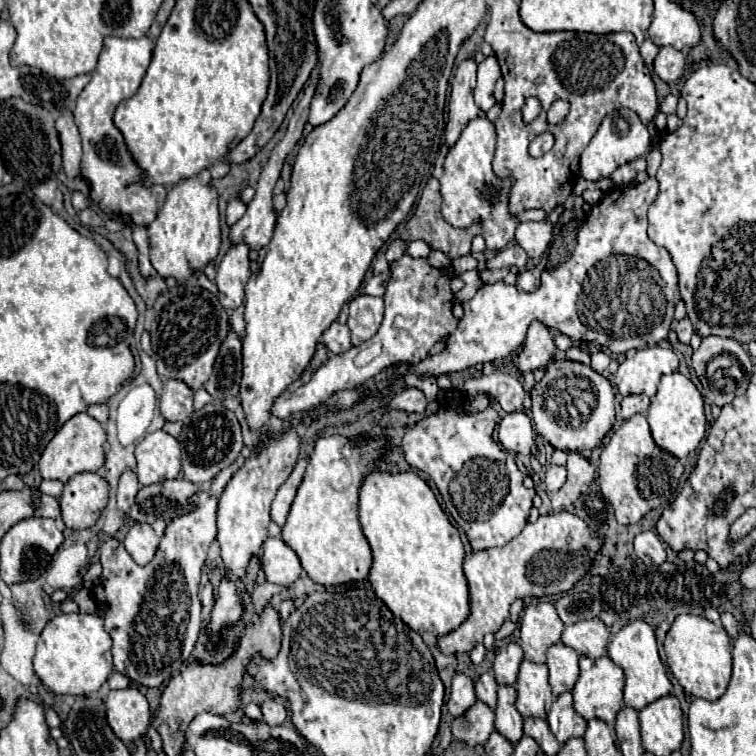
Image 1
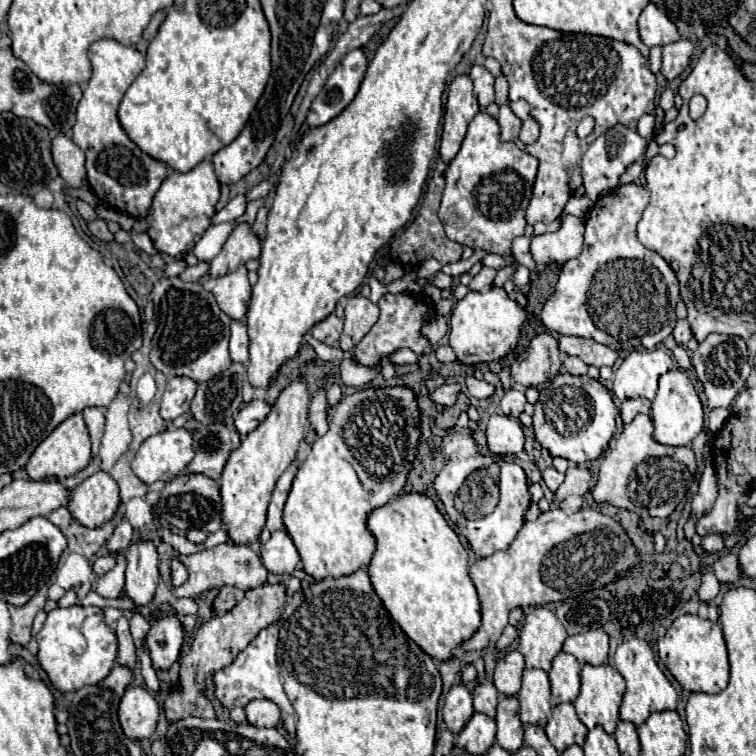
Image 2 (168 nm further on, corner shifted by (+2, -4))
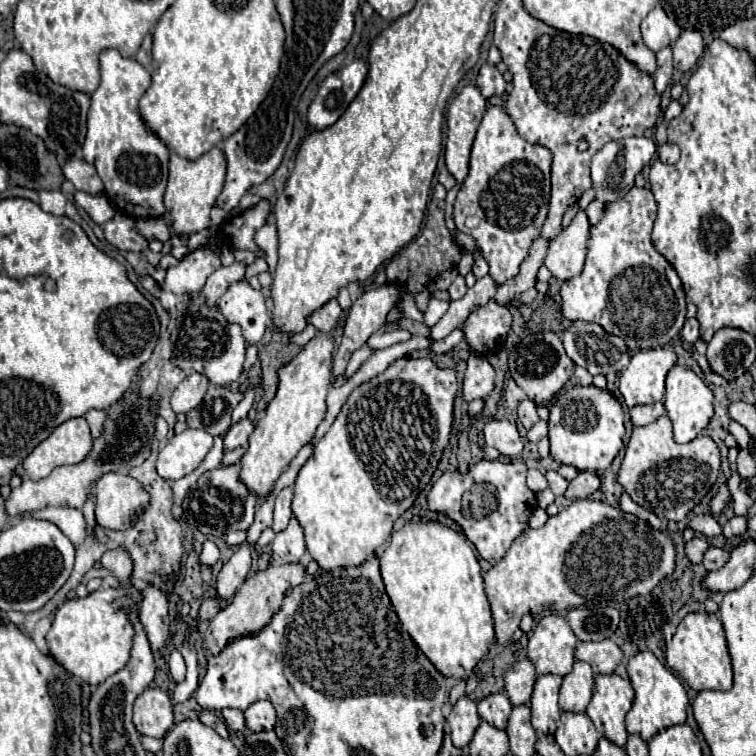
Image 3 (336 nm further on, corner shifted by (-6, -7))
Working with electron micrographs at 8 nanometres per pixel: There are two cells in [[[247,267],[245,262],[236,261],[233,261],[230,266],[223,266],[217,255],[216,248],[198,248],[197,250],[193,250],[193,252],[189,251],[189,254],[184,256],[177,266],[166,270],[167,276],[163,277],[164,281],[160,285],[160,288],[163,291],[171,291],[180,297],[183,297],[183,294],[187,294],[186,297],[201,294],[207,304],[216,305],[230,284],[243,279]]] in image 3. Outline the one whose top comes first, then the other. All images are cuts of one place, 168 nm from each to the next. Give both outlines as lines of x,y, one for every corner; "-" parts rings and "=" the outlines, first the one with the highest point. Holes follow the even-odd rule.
198,248
189,251
179,264
166,270
167,276
160,285
163,291
171,291
180,297
201,294
207,278
220,268
221,262
217,255
216,248
=
233,261
230,266
220,265
220,268
217,268
217,270
207,278
205,287
203,287
201,291
201,295
203,295
207,304
216,305
230,284
243,279
247,267
245,262
236,261

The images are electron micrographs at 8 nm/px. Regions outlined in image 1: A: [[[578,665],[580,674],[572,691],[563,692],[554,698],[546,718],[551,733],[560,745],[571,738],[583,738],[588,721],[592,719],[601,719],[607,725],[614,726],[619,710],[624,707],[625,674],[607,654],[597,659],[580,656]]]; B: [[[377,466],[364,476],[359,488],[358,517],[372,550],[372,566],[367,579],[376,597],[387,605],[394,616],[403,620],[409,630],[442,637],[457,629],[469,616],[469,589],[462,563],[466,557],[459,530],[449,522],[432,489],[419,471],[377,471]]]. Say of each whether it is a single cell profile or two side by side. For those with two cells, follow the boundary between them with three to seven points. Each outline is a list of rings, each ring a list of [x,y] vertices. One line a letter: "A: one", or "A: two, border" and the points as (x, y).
A: two, border (571, 692), (574, 710), (587, 721)
B: one

